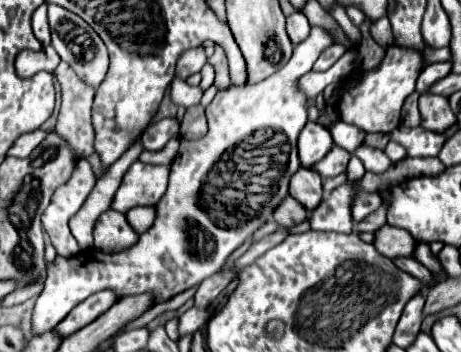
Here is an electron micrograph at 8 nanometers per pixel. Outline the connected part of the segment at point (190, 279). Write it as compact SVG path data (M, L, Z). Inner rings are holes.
M312 26L310 36L294 46L294 54L282 70L274 72L260 84L230 86L226 90L218 90L216 98L206 108L208 134L198 140L184 140L184 138L180 140L178 156L170 166L168 188L154 206L156 210L154 224L140 236L138 244L118 254L104 254L92 248L86 252L78 252L76 256L70 258L56 256L54 262L46 262L48 264L46 284L32 310L34 336L53 329L76 304L80 304L82 300L86 300L96 292L112 290L118 298L150 292L154 304L160 304L184 290L198 286L204 278L220 272L228 256L238 246L242 246L264 222L268 222L276 206L288 196L288 182L292 174L300 168L296 140L308 122L308 108L304 106L306 98L296 88L296 80L312 70L312 64L316 62L320 52L332 42L334 36L330 34L330 30Z

